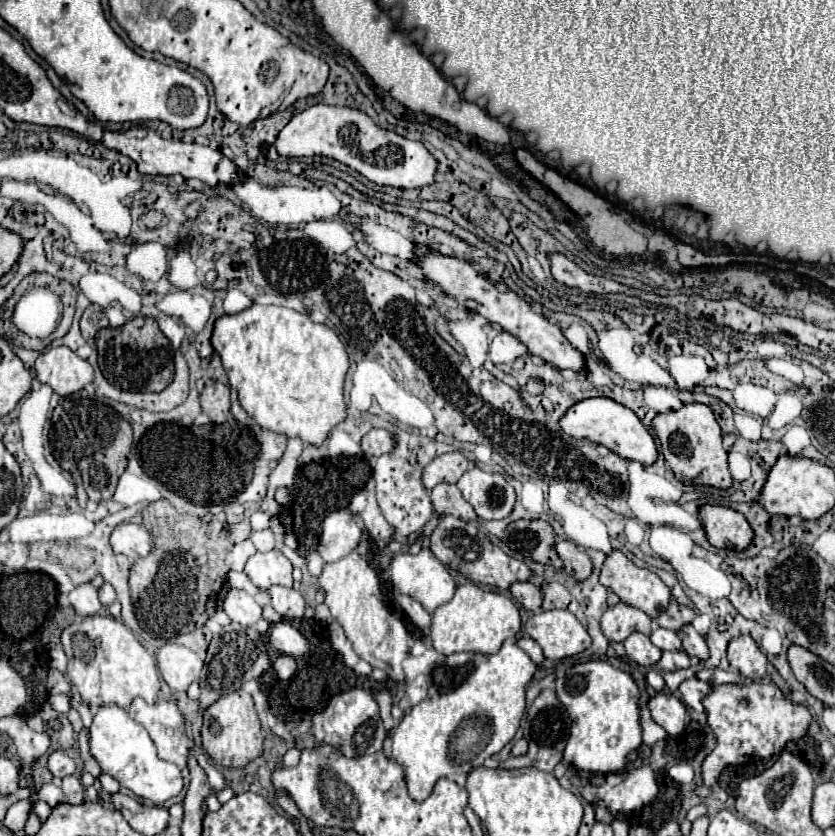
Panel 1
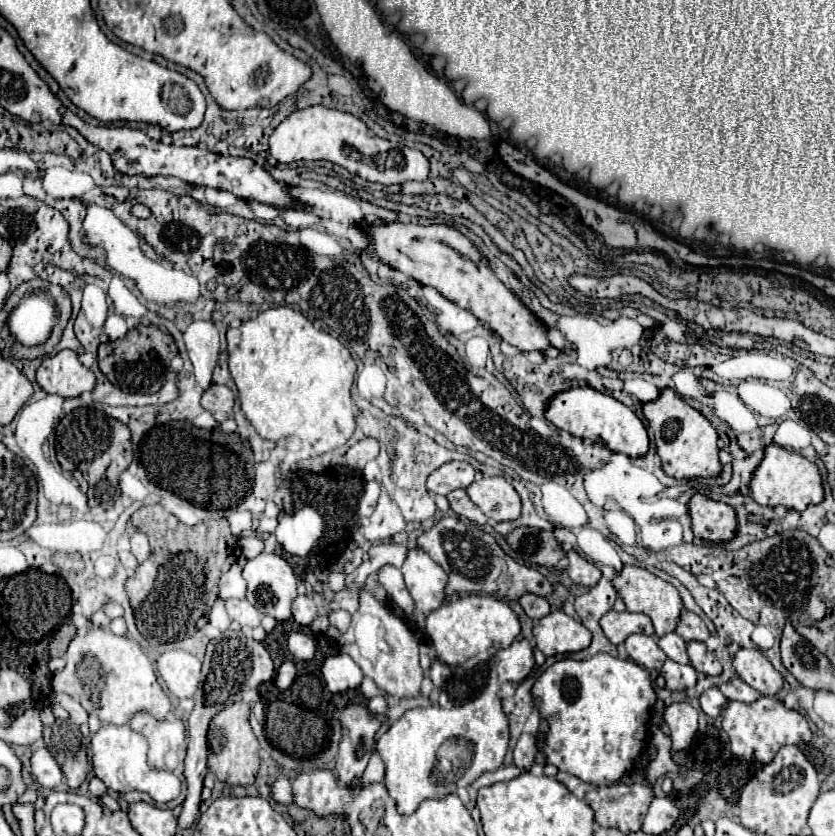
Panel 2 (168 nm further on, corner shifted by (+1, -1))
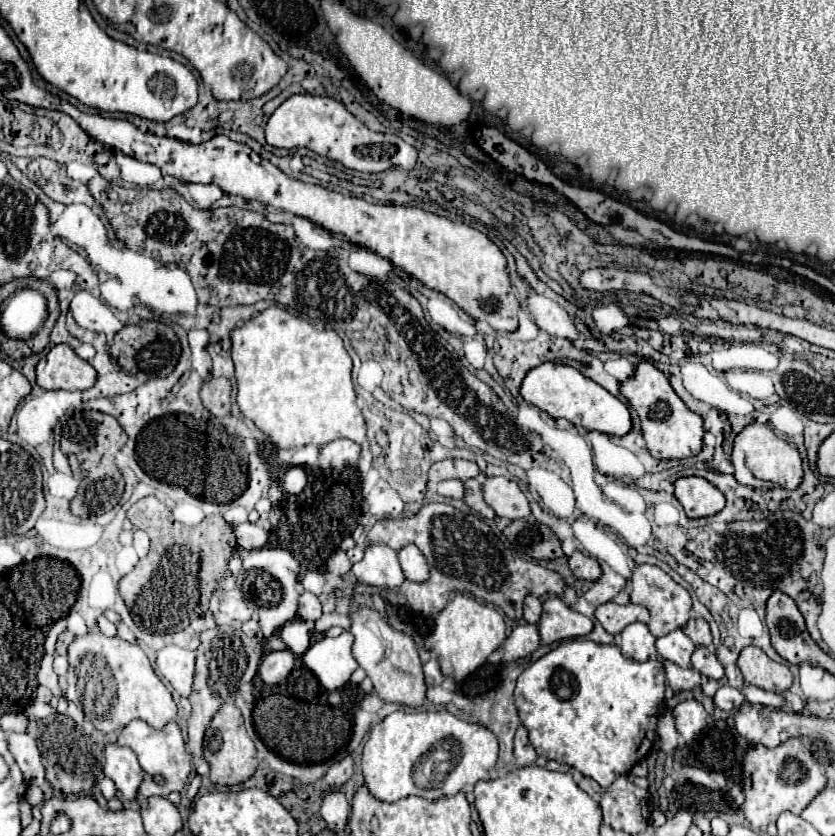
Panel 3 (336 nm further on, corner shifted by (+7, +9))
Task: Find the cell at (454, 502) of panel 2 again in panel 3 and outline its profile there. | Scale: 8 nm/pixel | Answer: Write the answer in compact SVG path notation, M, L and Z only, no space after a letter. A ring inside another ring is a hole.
M477 479L465 481L465 503L485 519L495 517L495 511L483 499L483 485Z

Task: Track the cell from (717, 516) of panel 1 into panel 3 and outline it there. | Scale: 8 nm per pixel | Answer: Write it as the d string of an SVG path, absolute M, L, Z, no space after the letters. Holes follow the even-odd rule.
M681 477L673 485L675 497L691 519L717 515L725 507L723 493L703 477Z

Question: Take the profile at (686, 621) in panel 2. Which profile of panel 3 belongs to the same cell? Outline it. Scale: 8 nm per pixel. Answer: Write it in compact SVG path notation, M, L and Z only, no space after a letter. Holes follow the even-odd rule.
M693 617L693 619L689 619L689 623L687 623L687 627L685 627L683 631L685 631L685 635L687 635L695 645L703 645L703 647L711 645L711 631L709 631L707 621L705 621L703 617Z

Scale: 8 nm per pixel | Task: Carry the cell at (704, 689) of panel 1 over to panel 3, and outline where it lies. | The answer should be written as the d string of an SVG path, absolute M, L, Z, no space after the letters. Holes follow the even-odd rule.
M723 685L723 687L715 693L713 701L715 701L715 705L717 705L719 709L723 709L723 711L733 711L733 709L737 709L739 705L745 703L745 695L743 695L739 689L735 689L735 687Z

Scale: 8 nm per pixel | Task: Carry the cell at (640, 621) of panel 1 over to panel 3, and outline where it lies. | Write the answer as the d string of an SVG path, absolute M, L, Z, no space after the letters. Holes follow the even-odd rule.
M613 601L603 603L601 607L597 607L595 611L597 621L605 627L605 631L609 631L611 635L621 633L627 625L641 621L641 623L649 623L649 611L641 605L617 605Z

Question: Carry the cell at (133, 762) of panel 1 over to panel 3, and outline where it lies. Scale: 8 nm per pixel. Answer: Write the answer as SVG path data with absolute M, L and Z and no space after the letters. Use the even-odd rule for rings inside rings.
M107 745L103 771L109 779L115 781L117 791L121 793L123 799L127 801L137 799L143 777L141 777L141 765L131 749L119 745Z

